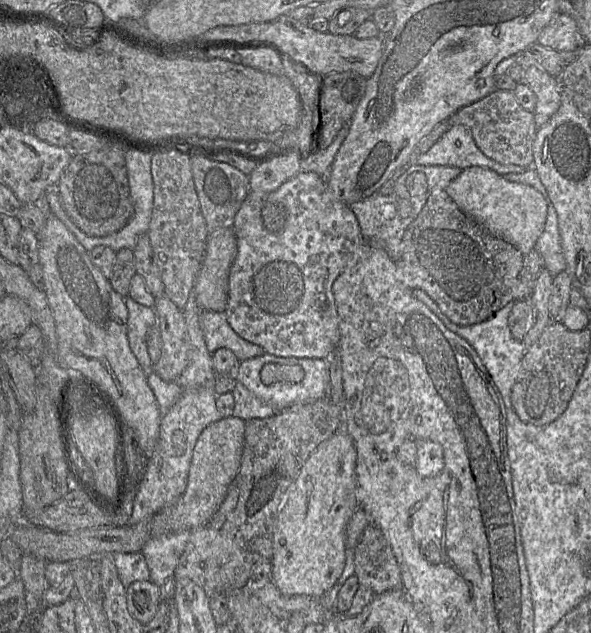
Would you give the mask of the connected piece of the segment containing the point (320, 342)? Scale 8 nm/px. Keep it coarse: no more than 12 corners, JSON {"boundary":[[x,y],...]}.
{"boundary":[[325,180],[250,193],[226,318],[278,357],[337,349],[366,242]]}

